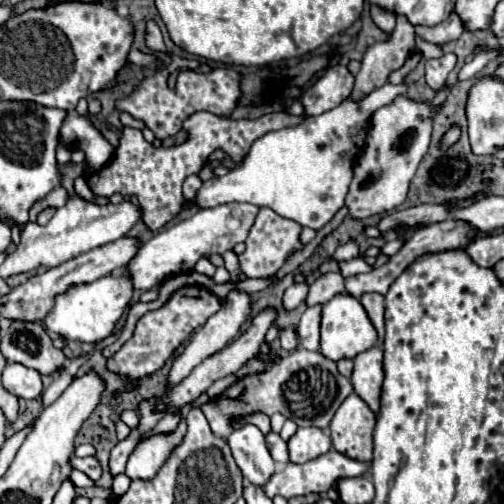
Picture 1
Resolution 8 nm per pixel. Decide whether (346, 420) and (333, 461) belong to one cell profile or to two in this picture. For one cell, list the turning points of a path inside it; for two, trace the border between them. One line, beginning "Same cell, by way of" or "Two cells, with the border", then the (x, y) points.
Two cells, with the border (332, 448), (335, 448), (337, 451), (339, 451), (339, 453), (345, 455), (345, 457), (349, 457), (349, 459), (362, 461), (368, 463), (369, 465)

